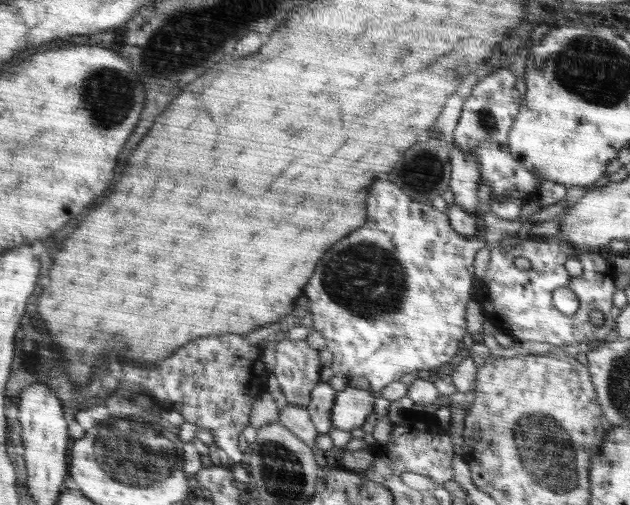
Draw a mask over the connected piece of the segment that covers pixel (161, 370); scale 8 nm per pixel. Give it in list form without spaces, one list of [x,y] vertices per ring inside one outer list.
[[[242,336],[198,338],[176,350],[168,360],[156,362],[150,370],[136,366],[136,384],[148,389],[142,394],[158,400],[160,411],[179,412],[184,422],[194,422],[198,430],[211,430],[218,448],[222,448],[234,463],[247,460],[247,452],[240,450],[241,433],[249,424],[254,401],[266,390],[269,375],[262,347],[248,344]]]

